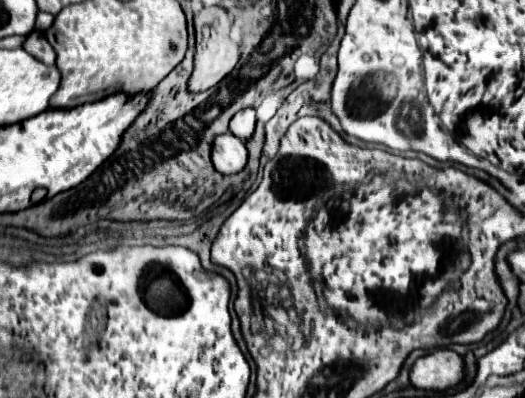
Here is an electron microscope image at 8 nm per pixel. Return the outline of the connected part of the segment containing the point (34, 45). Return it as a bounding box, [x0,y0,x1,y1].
[23,30,56,65]

